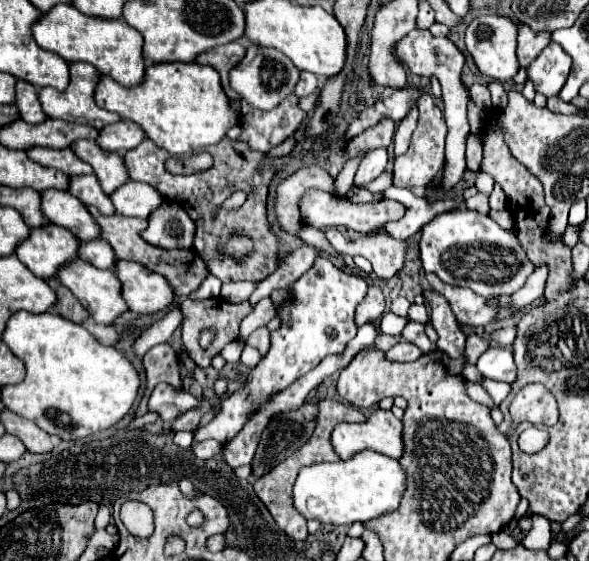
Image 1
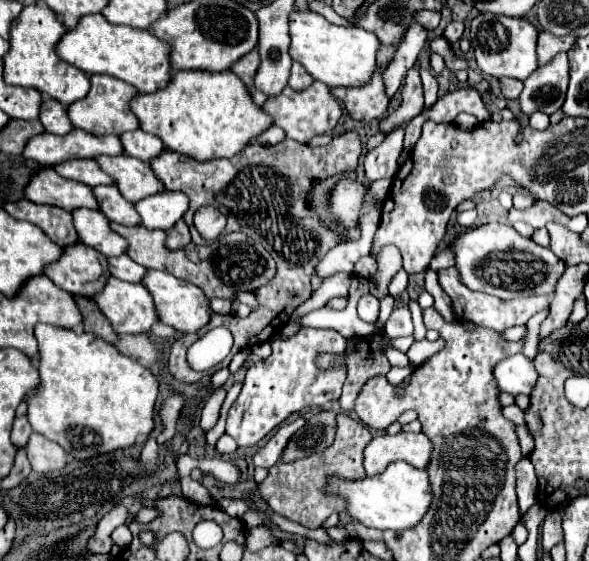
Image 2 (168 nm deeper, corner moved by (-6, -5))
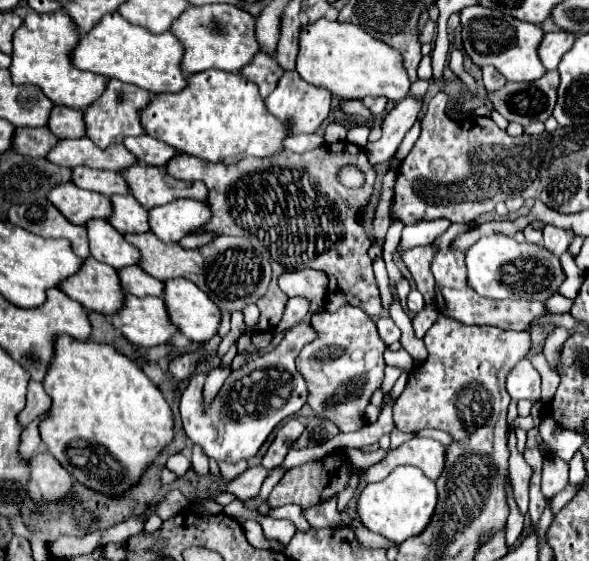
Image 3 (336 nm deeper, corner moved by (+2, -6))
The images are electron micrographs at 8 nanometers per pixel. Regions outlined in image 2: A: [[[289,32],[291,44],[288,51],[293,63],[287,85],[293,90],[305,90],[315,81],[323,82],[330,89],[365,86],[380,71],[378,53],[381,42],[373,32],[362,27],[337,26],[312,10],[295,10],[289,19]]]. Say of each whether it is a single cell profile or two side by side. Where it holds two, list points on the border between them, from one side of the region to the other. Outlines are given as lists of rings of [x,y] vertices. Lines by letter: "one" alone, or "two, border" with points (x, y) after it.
A: two, border (293, 61), (297, 61), (315, 80)

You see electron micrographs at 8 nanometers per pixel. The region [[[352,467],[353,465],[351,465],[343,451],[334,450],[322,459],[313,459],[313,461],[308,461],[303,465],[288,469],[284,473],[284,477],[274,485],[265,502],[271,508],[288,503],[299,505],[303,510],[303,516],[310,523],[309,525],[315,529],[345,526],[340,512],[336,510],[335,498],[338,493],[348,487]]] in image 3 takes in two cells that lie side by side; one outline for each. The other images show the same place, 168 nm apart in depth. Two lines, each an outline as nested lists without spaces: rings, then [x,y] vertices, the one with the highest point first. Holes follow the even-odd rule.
[[[334,450],[332,453],[322,457],[322,459],[313,459],[303,465],[292,467],[284,473],[284,477],[274,485],[272,492],[265,501],[267,506],[280,507],[281,505],[296,504],[302,510],[317,508],[317,505],[335,499],[338,493],[344,491],[348,487],[350,475],[352,475],[352,467],[350,461],[346,458],[343,451]]]
[[[333,498],[328,499],[328,501],[317,505],[317,508],[303,510],[303,516],[310,523],[309,525],[315,529],[345,526],[340,512],[336,510],[335,502]]]

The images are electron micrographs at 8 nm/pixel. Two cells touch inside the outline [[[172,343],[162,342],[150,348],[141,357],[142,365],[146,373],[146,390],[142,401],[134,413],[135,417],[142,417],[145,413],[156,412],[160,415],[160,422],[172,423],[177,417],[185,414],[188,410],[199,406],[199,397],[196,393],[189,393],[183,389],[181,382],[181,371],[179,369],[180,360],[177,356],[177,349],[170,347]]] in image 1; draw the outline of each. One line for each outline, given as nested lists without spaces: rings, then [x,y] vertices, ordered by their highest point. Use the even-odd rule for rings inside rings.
[[[170,342],[159,343],[141,357],[146,373],[146,390],[136,413],[134,413],[134,418],[142,417],[149,412],[147,408],[149,395],[159,383],[166,383],[176,389],[183,389],[182,375],[179,369],[180,360],[177,356],[177,349],[172,349],[171,345]]]
[[[159,383],[149,395],[147,408],[149,412],[160,415],[160,422],[172,423],[188,410],[199,406],[196,393],[184,389],[176,389],[170,384]]]

